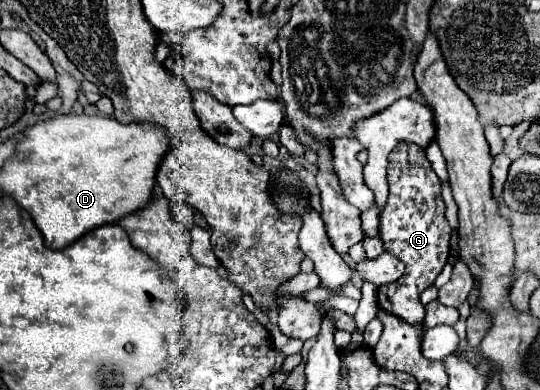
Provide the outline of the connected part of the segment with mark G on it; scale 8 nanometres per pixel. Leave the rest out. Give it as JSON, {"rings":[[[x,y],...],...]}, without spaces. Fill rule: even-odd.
{"rings":[[[400,142],[400,146],[396,146],[388,156],[388,186],[388,202],[380,216],[380,238],[390,254],[404,260],[406,272],[400,280],[378,288],[378,306],[406,324],[420,326],[424,320],[420,292],[434,284],[450,256],[452,230],[444,216],[442,186],[426,158],[426,152],[408,142]]]}

